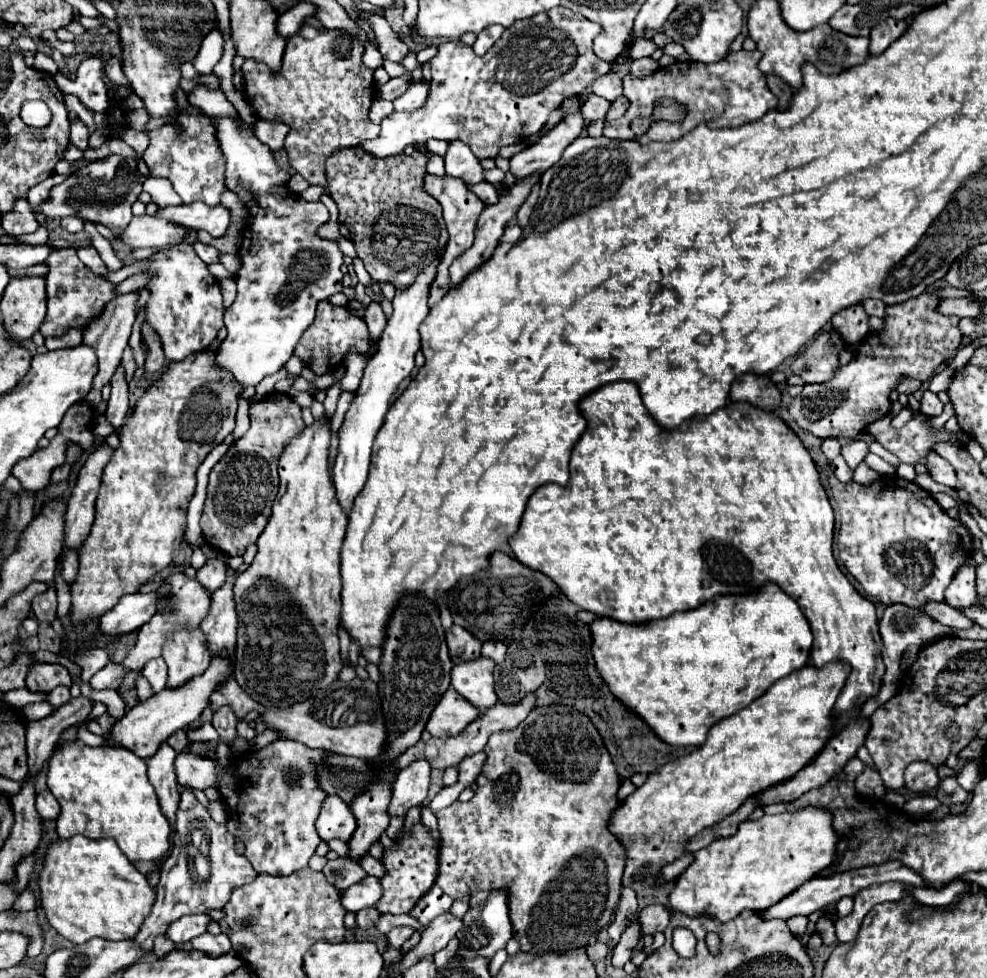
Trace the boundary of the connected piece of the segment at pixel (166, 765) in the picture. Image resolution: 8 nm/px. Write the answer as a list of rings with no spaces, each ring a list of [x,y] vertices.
[[[162,742],[156,754],[146,760],[150,784],[156,788],[162,814],[170,820],[172,834],[174,834],[174,814],[178,808],[178,782],[174,778],[174,758],[176,756],[178,756],[176,750],[170,748],[168,742]]]

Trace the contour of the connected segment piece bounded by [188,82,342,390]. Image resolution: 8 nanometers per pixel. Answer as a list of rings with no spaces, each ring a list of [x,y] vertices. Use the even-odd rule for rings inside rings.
[[[198,82],[188,92],[188,102],[194,108],[200,108],[212,120],[222,156],[226,160],[226,186],[236,192],[238,198],[244,198],[244,204],[250,210],[248,228],[238,252],[242,258],[242,268],[236,274],[238,294],[234,304],[224,314],[228,336],[216,350],[216,366],[228,370],[234,382],[246,390],[250,386],[258,386],[260,380],[278,372],[280,366],[288,362],[302,332],[314,320],[318,300],[326,300],[342,290],[342,252],[334,242],[316,236],[316,228],[328,220],[328,208],[322,202],[306,202],[288,190],[286,184],[290,176],[276,166],[272,150],[254,136],[250,126],[228,102],[222,88],[212,90],[210,86]]]

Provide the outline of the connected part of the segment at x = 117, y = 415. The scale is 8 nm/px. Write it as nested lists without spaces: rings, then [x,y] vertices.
[[[118,368],[116,374],[112,376],[112,396],[108,400],[106,408],[106,418],[114,428],[120,428],[124,424],[124,418],[128,414],[128,384],[124,380],[124,370]]]

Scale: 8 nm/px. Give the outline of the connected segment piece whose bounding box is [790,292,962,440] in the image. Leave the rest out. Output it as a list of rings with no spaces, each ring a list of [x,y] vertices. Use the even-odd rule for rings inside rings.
[[[920,294],[916,298],[910,298],[902,304],[896,306],[888,306],[886,308],[886,326],[880,332],[872,332],[868,334],[862,344],[858,354],[854,356],[854,360],[848,366],[842,366],[836,376],[830,382],[824,384],[806,384],[802,394],[794,398],[792,406],[790,406],[790,416],[798,422],[800,428],[804,428],[806,432],[818,436],[818,438],[836,438],[836,440],[854,440],[868,424],[872,424],[874,420],[886,416],[890,412],[890,392],[896,388],[900,376],[910,376],[910,378],[918,378],[922,382],[926,382],[930,376],[934,376],[942,366],[946,366],[954,356],[956,356],[956,348],[962,340],[962,334],[958,330],[958,318],[956,316],[942,316],[936,312],[936,304],[938,298],[934,294]],[[864,362],[866,368],[872,368],[872,372],[864,372]]]

